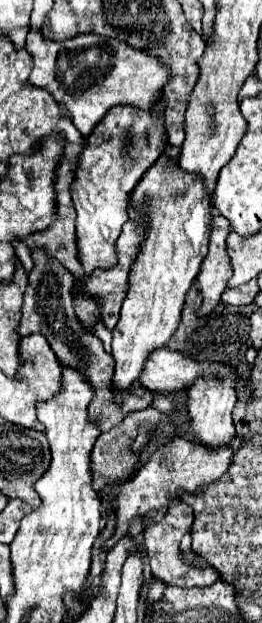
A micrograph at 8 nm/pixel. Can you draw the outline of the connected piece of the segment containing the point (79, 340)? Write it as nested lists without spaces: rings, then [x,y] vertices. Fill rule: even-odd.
[[[42,248],[32,250],[32,260],[34,268],[28,274],[28,286],[24,292],[24,302],[22,302],[22,318],[18,324],[20,336],[28,334],[42,334],[50,348],[54,350],[56,358],[64,364],[72,364],[74,368],[80,368],[84,376],[94,384],[96,388],[96,400],[92,400],[92,418],[98,420],[98,428],[102,432],[108,432],[112,426],[120,424],[128,414],[140,411],[148,406],[152,406],[156,394],[146,393],[142,396],[127,394],[124,396],[121,405],[116,404],[116,392],[114,392],[114,358],[104,350],[102,342],[98,336],[86,332],[72,310],[72,286],[74,286],[74,276],[52,256],[48,256]]]

